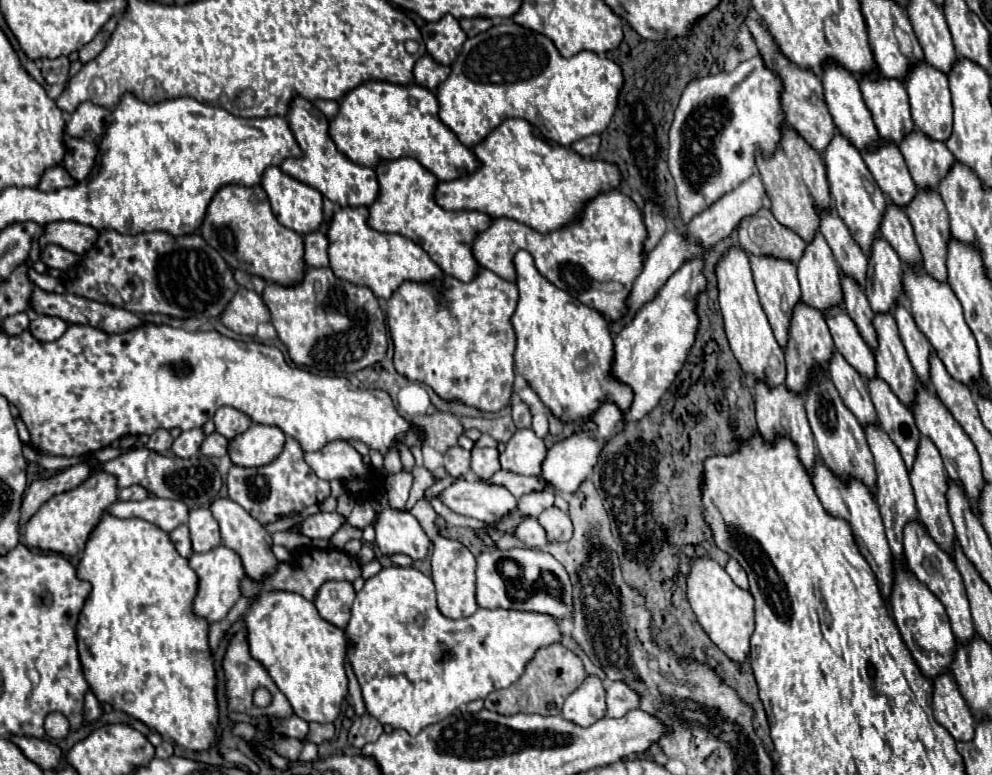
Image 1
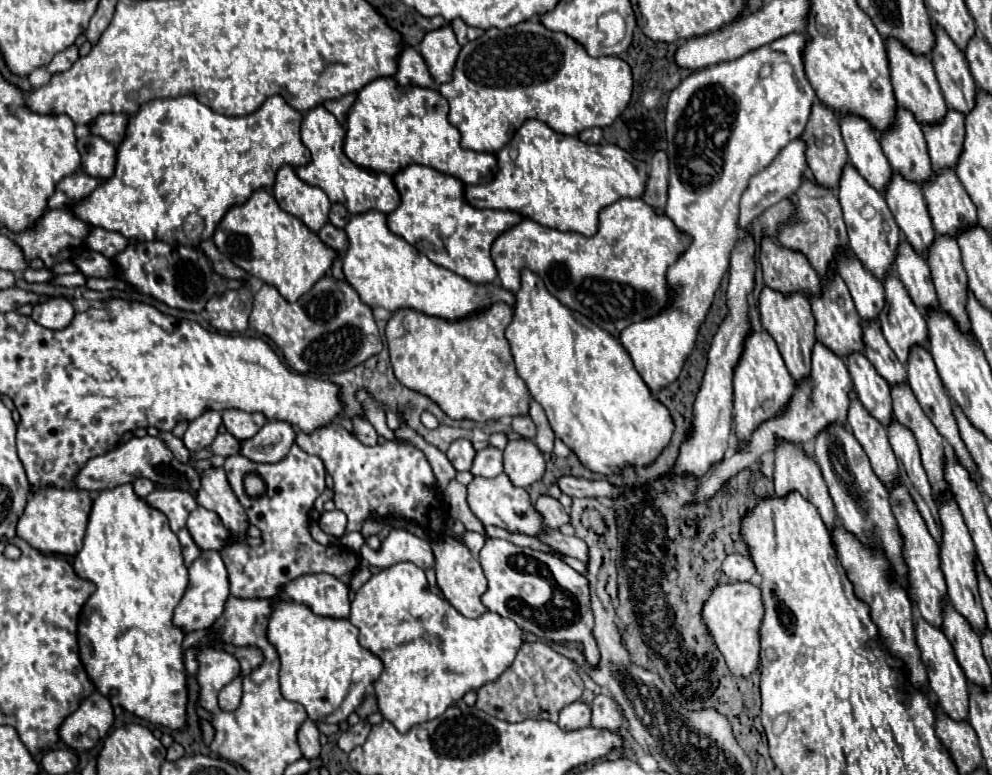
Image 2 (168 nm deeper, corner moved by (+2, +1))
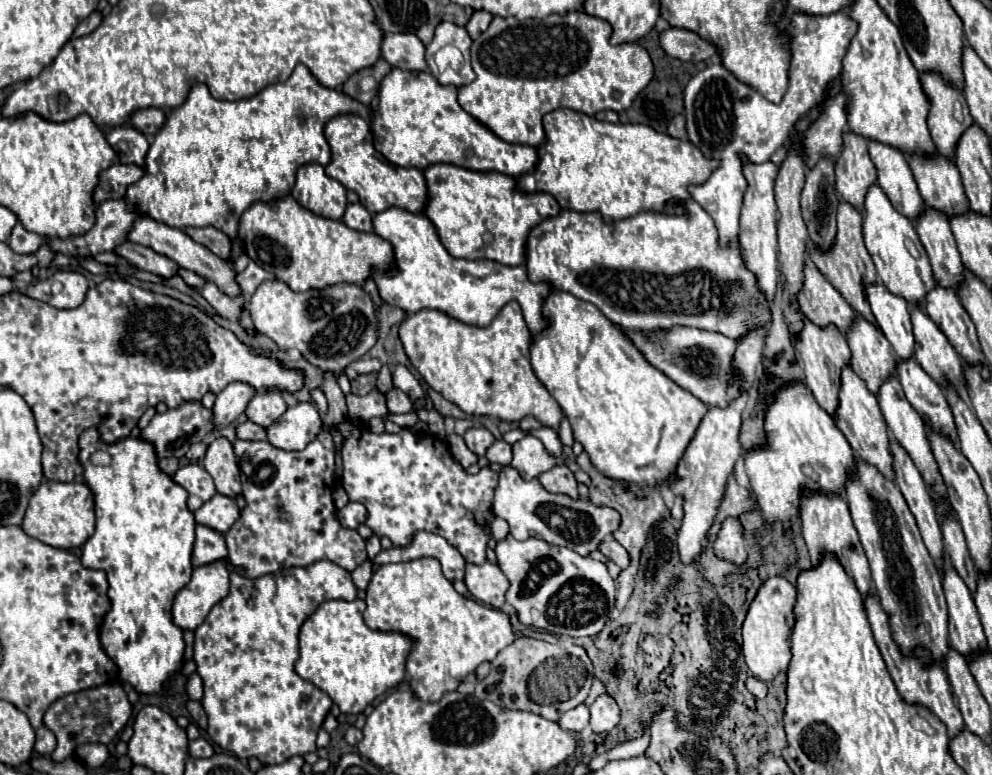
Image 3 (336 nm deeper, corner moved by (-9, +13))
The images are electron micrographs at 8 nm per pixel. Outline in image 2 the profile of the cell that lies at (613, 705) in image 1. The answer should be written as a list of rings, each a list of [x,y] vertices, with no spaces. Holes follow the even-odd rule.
[[[599,694],[591,702],[591,726],[601,728],[601,730],[611,730],[611,732],[617,730],[619,726],[623,726],[621,716],[617,712],[617,704],[611,696]]]

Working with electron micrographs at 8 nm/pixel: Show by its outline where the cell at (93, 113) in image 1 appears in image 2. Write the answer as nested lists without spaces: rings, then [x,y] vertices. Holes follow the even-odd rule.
[[[101,114],[91,124],[91,132],[117,146],[117,144],[121,144],[125,140],[127,122],[129,122],[127,114]]]

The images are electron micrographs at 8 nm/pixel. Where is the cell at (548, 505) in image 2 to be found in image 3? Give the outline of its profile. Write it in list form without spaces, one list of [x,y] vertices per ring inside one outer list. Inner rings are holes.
[[[556,466],[556,468],[540,474],[538,480],[552,494],[568,494],[570,498],[578,498],[574,474],[566,466]]]

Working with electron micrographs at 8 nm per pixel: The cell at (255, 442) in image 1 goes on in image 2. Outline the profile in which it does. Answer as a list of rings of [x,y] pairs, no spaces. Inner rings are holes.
[[[271,420],[253,438],[241,444],[241,454],[253,462],[279,462],[295,444],[295,436],[291,424]]]

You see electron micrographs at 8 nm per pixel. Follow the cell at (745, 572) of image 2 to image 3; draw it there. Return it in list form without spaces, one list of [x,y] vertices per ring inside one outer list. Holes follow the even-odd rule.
[[[728,518],[724,524],[722,524],[722,530],[720,530],[720,536],[718,540],[714,542],[714,552],[716,556],[720,558],[726,558],[730,560],[732,564],[740,566],[746,562],[746,550],[744,550],[744,540],[742,540],[742,526],[738,520],[734,518]]]

